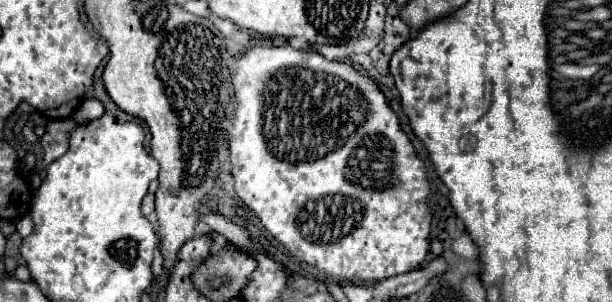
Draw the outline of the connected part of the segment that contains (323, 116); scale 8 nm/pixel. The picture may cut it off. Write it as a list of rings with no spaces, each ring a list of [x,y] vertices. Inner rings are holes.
[[[291,45],[283,47],[251,47],[241,59],[235,63],[233,73],[233,89],[237,97],[237,111],[233,117],[229,131],[229,151],[231,151],[231,173],[235,179],[235,191],[239,199],[251,207],[261,225],[285,245],[285,249],[297,259],[321,269],[325,275],[337,281],[359,281],[359,283],[379,283],[395,275],[415,271],[429,253],[431,243],[431,211],[427,205],[427,197],[431,193],[431,185],[425,173],[423,161],[417,157],[411,141],[399,127],[399,119],[389,107],[383,91],[377,83],[341,61],[329,61],[317,51],[299,51]],[[325,197],[345,197],[337,201],[321,201]]]

